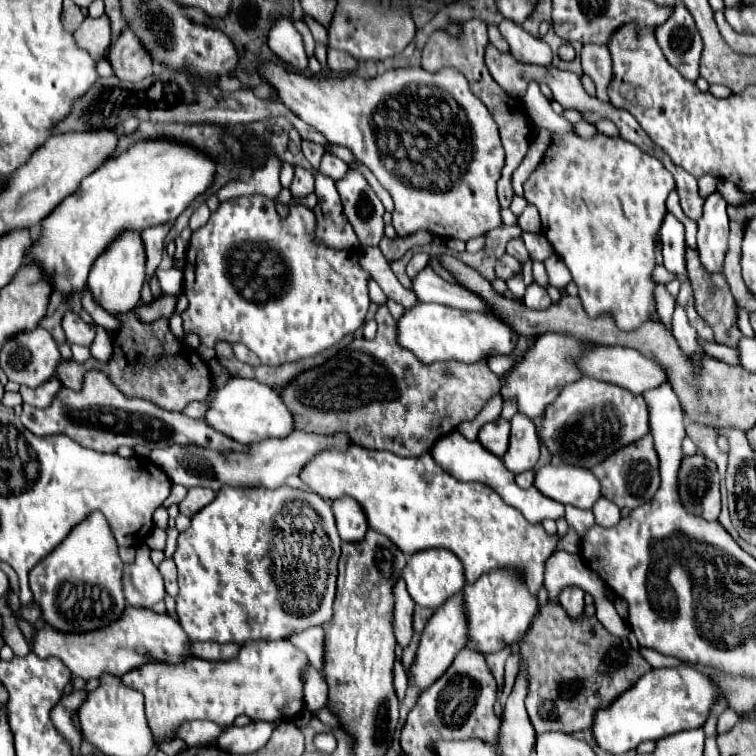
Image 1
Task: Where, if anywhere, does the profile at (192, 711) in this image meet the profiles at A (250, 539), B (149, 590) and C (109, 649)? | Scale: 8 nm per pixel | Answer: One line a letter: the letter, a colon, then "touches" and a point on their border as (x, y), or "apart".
A: touches (264, 639)
B: apart
C: touches (156, 660)

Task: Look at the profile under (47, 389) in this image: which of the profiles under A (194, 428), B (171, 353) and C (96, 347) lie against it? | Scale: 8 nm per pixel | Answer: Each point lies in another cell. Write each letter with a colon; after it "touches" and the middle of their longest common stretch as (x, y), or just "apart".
A: touches (45, 406)
B: touches (58, 379)
C: apart

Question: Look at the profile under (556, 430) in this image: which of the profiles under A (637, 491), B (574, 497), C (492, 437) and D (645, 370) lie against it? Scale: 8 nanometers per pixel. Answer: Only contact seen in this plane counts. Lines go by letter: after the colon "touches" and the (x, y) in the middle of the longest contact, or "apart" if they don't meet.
A: touches (618, 449)
B: touches (575, 465)
C: apart
D: touches (613, 384)

